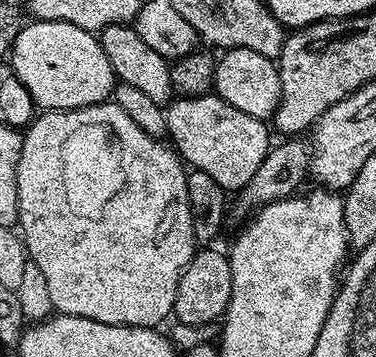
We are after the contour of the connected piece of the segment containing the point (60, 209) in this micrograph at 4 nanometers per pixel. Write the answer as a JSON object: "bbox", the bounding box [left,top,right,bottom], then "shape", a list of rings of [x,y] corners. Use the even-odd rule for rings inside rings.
{"bbox":[17,102,197,328],"shape":[[[114,102],[87,105],[64,112],[44,111],[36,115],[26,125],[22,133],[23,145],[17,162],[17,206],[19,207],[18,231],[21,233],[23,247],[26,248],[30,263],[41,270],[45,276],[45,286],[49,288],[51,307],[56,313],[77,318],[89,318],[93,322],[120,324],[130,328],[155,328],[166,316],[170,317],[175,310],[177,286],[183,277],[183,271],[189,266],[197,251],[197,241],[193,230],[193,218],[189,206],[187,189],[188,169],[178,152],[170,143],[150,136],[141,130],[137,123],[129,118]]]}

